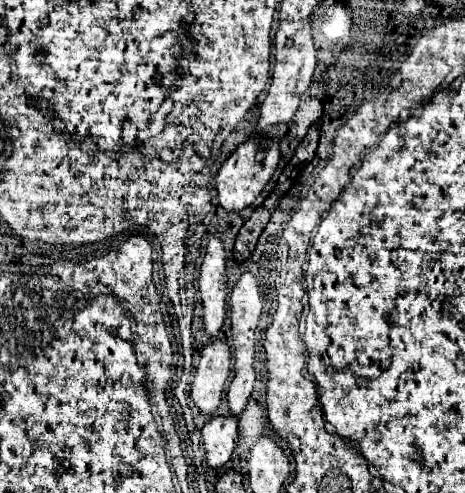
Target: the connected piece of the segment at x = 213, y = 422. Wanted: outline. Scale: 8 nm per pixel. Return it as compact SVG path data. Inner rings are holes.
M213 416L201 430L205 452L207 452L207 464L211 468L223 466L239 440L239 426L237 416Z

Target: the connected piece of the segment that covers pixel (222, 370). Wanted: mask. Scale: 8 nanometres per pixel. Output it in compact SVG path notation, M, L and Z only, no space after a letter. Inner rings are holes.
M217 338L203 348L190 391L193 402L201 412L213 414L217 410L229 378L229 366L231 350L223 340Z

